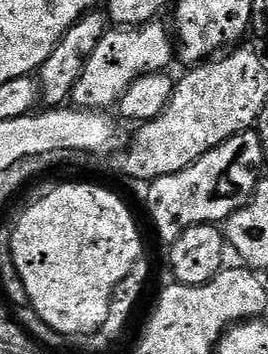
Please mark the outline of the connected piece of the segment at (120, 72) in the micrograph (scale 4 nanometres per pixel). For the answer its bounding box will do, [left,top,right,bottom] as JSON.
[73,23,177,111]

